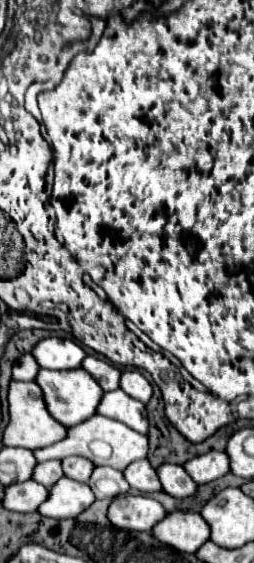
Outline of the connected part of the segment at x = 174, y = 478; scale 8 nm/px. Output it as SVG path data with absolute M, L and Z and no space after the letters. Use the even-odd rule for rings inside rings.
M160 465L156 469L162 489L166 493L170 493L176 499L184 499L196 493L196 483L192 481L192 477L184 471L182 465Z

